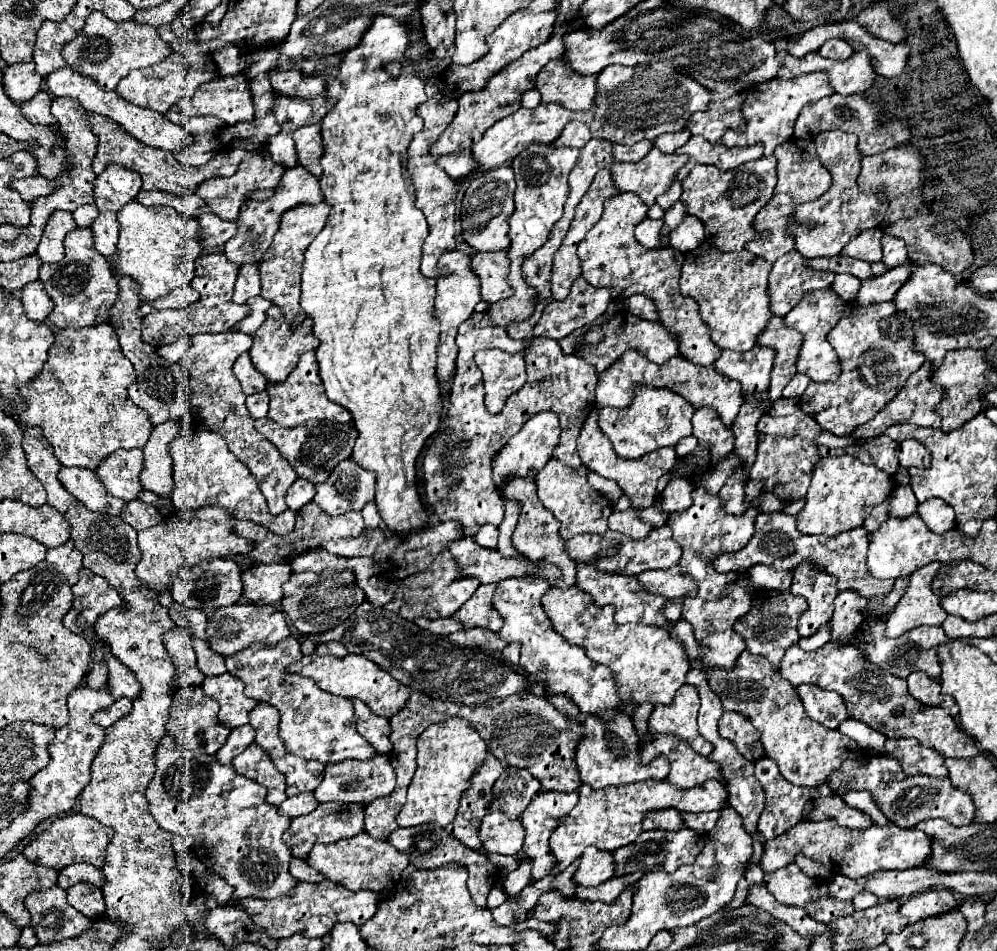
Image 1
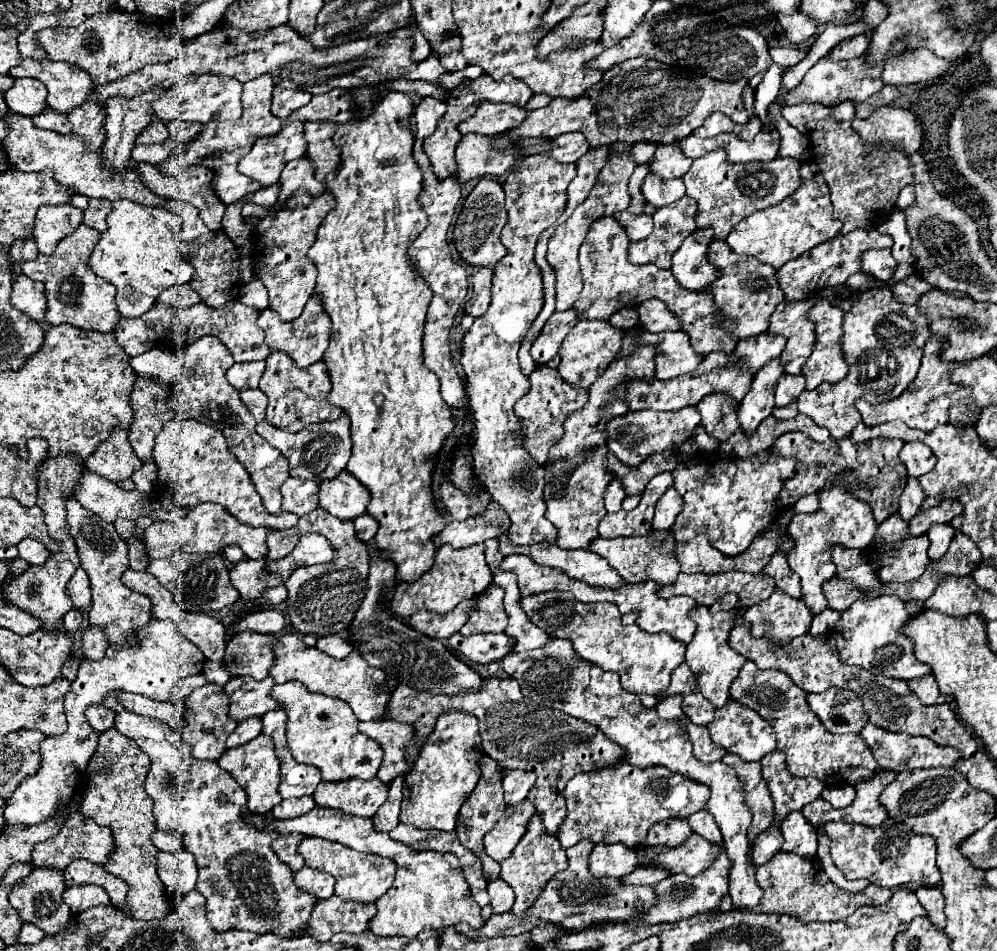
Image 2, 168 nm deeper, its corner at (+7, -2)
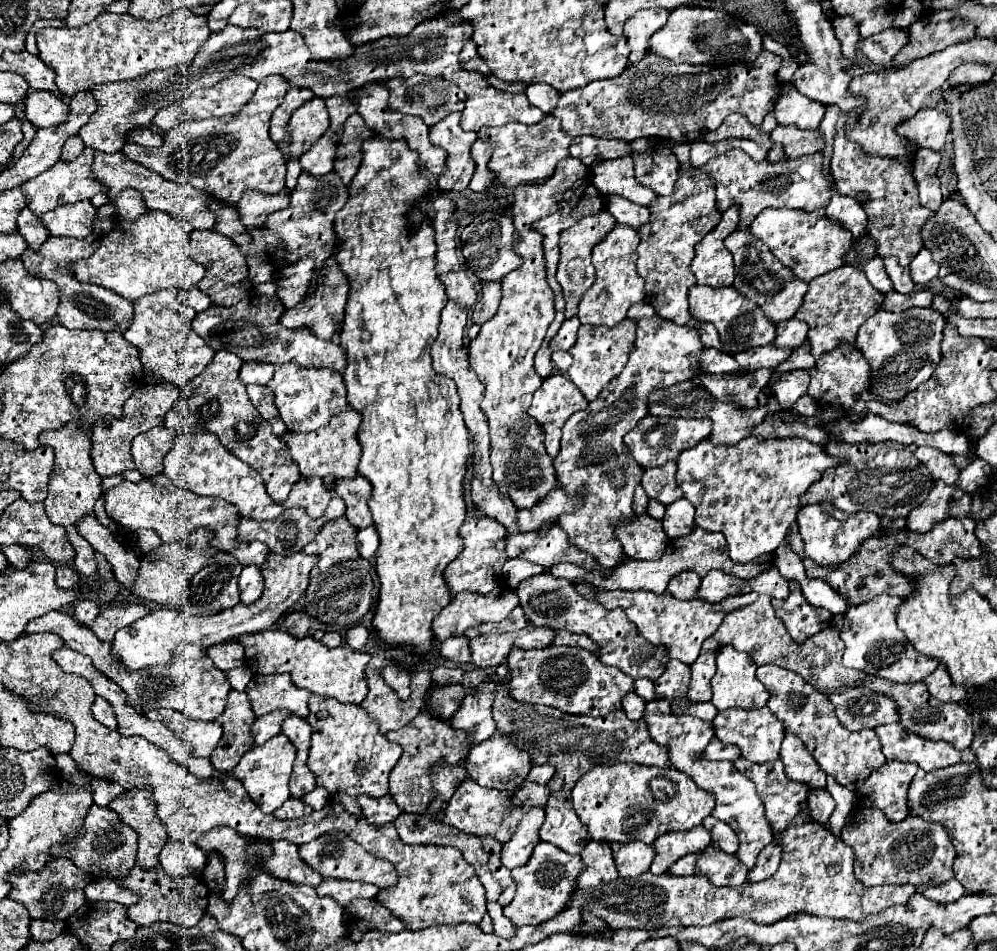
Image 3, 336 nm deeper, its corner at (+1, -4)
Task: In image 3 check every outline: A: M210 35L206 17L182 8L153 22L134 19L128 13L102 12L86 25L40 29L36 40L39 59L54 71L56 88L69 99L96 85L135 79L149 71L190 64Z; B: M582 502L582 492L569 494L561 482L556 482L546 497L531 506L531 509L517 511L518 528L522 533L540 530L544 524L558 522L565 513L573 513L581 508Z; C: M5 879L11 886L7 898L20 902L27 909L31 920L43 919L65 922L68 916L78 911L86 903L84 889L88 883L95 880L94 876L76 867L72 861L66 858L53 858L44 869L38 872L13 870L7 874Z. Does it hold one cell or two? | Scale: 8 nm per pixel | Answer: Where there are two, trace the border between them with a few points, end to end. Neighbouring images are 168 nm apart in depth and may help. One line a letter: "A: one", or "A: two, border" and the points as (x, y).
A: one
B: one
C: one

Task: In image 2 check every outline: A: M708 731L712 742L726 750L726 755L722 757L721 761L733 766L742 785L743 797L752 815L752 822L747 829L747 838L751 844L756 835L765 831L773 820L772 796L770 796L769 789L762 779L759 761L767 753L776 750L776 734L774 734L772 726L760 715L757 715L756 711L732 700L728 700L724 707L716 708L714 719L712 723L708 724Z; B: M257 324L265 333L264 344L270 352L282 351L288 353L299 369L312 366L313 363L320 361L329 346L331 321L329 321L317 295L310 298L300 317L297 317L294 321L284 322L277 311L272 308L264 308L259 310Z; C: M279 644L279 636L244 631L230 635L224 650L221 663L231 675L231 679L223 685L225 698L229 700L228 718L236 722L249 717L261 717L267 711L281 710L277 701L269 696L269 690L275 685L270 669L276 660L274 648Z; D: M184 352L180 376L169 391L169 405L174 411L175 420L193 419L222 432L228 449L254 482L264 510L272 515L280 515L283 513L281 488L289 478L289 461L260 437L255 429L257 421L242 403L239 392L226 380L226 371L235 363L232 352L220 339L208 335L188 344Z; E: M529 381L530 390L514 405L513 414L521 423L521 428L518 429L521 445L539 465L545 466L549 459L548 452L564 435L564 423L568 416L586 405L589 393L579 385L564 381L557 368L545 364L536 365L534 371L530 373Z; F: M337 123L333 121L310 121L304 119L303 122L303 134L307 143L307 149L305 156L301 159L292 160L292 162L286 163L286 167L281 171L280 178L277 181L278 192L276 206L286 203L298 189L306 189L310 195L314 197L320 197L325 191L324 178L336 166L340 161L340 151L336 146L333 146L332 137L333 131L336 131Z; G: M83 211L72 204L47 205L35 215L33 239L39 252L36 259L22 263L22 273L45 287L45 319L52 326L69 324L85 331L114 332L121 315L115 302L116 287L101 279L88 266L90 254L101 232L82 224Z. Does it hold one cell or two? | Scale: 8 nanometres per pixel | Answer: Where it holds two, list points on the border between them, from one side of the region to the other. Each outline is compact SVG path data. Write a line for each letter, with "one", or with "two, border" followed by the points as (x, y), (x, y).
A: two, border (726, 752), (735, 753), (745, 761), (758, 762)
B: one
C: two, border (269, 676), (262, 680), (251, 678), (248, 675), (231, 677)
D: one
E: one
F: two, border (304, 156), (312, 163), (314, 178), (322, 182)
G: two, border (81, 224), (68, 233), (50, 254), (39, 254)

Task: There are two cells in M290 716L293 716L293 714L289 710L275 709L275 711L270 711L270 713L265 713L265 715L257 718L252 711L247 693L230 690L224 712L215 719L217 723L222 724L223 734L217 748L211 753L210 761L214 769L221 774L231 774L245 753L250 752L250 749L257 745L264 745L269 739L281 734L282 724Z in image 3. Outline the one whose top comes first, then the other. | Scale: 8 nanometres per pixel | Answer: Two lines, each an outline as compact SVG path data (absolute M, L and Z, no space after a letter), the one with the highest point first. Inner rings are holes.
M230 690L224 712L215 719L223 728L222 740L210 757L216 771L231 774L241 757L255 747L251 727L256 718L247 693Z
M275 709L275 711L270 711L270 713L265 713L265 715L256 718L251 727L255 746L264 745L269 739L273 739L278 734L281 734L282 724L290 716L293 716L293 714L289 710Z

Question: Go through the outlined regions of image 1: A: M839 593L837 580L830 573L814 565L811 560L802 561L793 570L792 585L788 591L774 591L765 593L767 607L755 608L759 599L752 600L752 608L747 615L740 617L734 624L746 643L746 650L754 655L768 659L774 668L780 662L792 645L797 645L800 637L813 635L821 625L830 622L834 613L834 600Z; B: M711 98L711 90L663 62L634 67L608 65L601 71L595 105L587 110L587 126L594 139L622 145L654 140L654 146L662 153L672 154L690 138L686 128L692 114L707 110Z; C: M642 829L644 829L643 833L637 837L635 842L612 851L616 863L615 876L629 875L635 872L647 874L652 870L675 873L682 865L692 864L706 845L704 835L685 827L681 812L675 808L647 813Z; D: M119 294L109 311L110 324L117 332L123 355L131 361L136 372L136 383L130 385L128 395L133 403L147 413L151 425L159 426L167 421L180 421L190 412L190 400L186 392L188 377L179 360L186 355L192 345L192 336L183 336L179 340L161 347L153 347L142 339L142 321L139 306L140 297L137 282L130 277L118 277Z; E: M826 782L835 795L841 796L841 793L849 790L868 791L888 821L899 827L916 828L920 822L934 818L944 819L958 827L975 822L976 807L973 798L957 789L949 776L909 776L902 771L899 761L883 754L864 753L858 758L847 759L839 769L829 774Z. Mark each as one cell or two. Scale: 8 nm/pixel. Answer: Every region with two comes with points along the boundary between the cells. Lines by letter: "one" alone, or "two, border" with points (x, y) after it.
A: two, border (788, 591), (800, 595), (807, 603), (807, 608), (797, 623), (797, 632), (800, 636)
B: two, border (685, 128), (676, 132), (665, 132), (654, 140)
C: two, border (684, 826), (677, 830), (644, 830)
D: two, border (156, 348), (155, 352), (158, 356), (178, 363)
E: one

